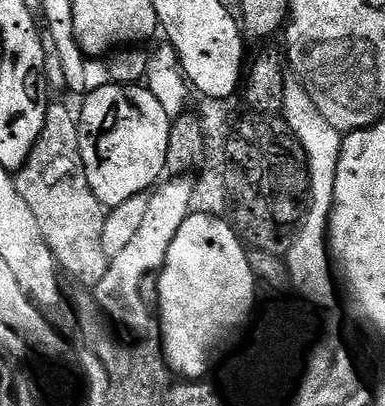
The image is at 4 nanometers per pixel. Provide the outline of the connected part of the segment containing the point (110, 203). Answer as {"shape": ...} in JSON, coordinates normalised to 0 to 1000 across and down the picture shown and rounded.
{"shape":[[[283,204],[255,224],[229,229],[216,249],[218,261],[203,268],[208,372],[213,401],[221,404],[223,438],[244,480],[273,510],[294,515],[327,500],[327,490],[382,478],[429,433],[449,291],[436,288],[431,273],[421,268],[421,256],[410,254],[410,244],[400,239],[390,219],[364,209]]]}

